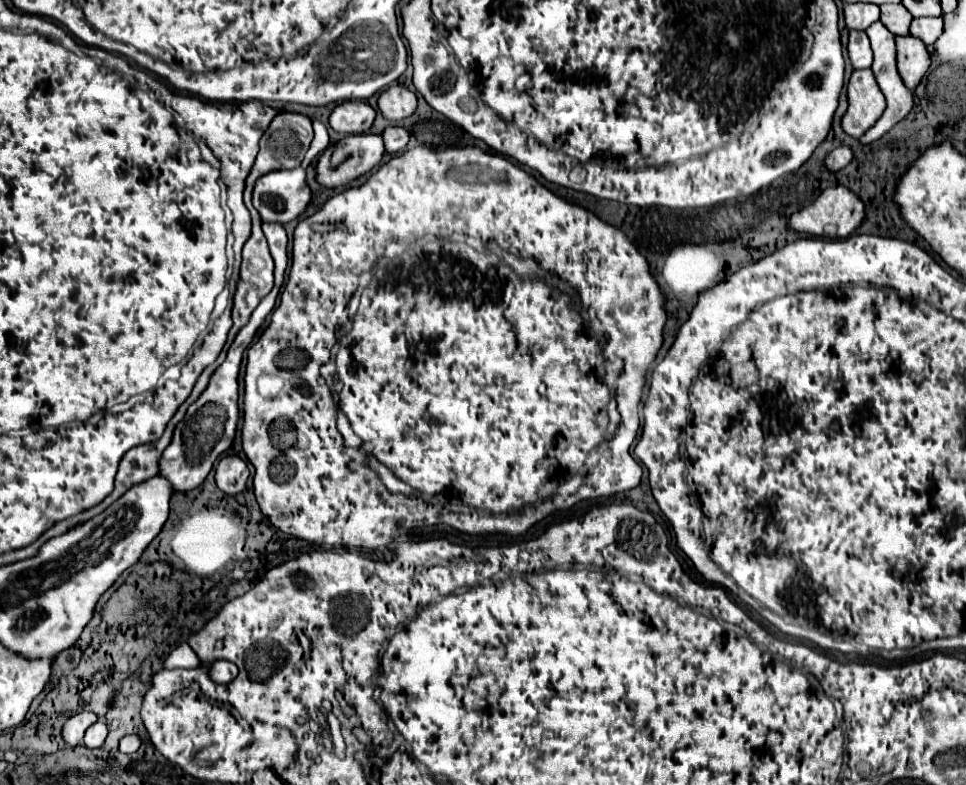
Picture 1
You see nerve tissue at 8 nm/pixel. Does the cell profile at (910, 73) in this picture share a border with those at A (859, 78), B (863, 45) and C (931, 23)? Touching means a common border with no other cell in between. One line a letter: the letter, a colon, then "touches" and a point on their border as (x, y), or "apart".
A: apart
B: apart
C: touches (918, 39)

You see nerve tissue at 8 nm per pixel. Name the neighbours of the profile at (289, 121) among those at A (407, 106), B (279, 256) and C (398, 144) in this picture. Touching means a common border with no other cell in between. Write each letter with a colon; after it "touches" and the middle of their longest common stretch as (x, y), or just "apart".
A: apart
B: touches (262, 229)
C: apart

